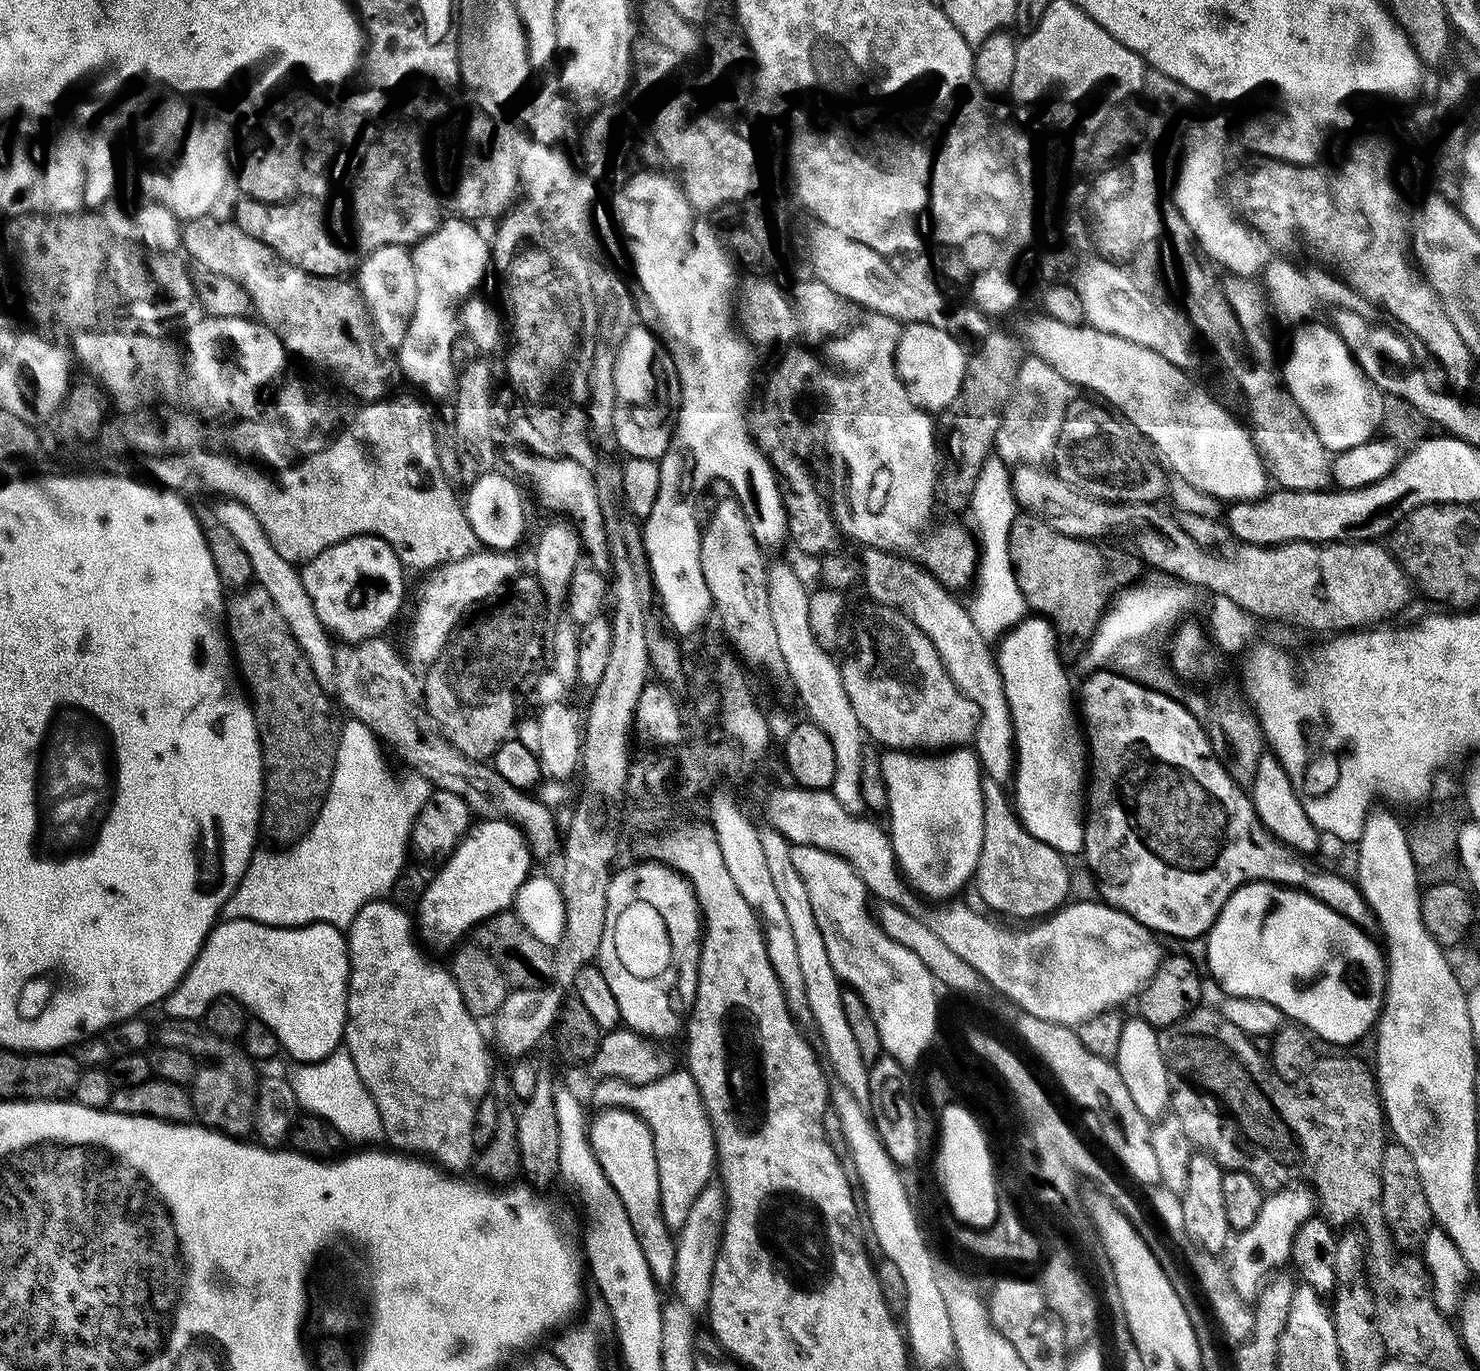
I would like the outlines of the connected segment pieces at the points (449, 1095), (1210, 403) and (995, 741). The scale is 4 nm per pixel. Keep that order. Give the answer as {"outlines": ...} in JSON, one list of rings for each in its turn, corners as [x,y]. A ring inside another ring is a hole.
{"outlines":[[[[384,898],[370,901],[346,929],[348,1021],[344,1023],[342,1044],[372,1095],[381,1115],[383,1135],[393,1144],[389,1145],[404,1154],[417,1148],[420,1151],[417,1153],[431,1158],[441,1169],[460,1174],[463,1168],[471,1165],[474,1157],[472,1127],[476,1107],[490,1092],[488,1048],[476,1025],[479,1024],[477,1017],[466,1010],[451,971],[431,964],[424,957],[425,949],[418,943],[413,917],[386,901]]],[[[1047,314],[1039,315],[1022,332],[1023,342],[1031,355],[1048,362],[1070,385],[1093,392],[1088,393],[1093,397],[1101,396],[1096,398],[1111,405],[1125,421],[1141,432],[1153,449],[1156,447],[1164,455],[1163,463],[1172,472],[1176,471],[1175,475],[1181,481],[1221,502],[1256,501],[1269,491],[1270,477],[1252,441],[1251,431],[1243,423],[1240,425],[1232,412],[1214,400],[1207,387],[1199,388],[1188,377],[1189,373],[1185,369],[1174,366],[1162,358],[1162,354],[1154,354],[1154,350],[1146,346],[1138,346],[1138,342],[1126,342],[1126,338],[1118,338],[1118,334],[1106,334],[1106,330],[1098,330],[1087,323],[1067,324]]],[[[864,546],[859,549],[859,567],[862,569],[862,583],[868,587],[868,592],[880,604],[889,604],[892,608],[901,608],[903,615],[912,620],[921,632],[930,638],[935,646],[940,661],[948,672],[948,676],[956,683],[956,688],[968,700],[973,700],[980,711],[980,725],[976,728],[974,737],[974,751],[976,759],[980,761],[981,769],[990,778],[1004,782],[1014,772],[1014,743],[1011,711],[1008,708],[1007,698],[1004,696],[1003,680],[994,661],[994,652],[990,644],[983,640],[982,634],[974,628],[969,609],[955,600],[953,593],[945,588],[935,576],[919,564],[912,562],[904,568],[905,561],[899,555],[885,552],[882,548]]]]}

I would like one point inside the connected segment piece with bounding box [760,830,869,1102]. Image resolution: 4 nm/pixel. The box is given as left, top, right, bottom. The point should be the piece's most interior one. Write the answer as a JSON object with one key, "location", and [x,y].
{"location":[823,987]}

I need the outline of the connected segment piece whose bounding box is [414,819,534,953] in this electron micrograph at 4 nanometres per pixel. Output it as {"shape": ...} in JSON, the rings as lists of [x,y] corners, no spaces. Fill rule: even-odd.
{"shape":[[[481,819],[469,827],[468,835],[441,864],[444,865],[441,866],[440,873],[429,882],[428,889],[420,896],[420,909],[414,912],[414,920],[418,925],[419,939],[429,949],[437,948],[438,951],[447,953],[453,946],[459,945],[467,937],[464,935],[467,932],[469,935],[477,924],[513,907],[519,887],[530,875],[528,867],[534,864],[534,857],[528,850],[528,841],[524,839],[523,832],[515,824],[508,820]]]}

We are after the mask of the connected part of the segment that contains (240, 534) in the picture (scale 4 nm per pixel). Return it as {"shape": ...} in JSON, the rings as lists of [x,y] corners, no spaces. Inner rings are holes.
{"shape":[[[221,499],[213,505],[212,511],[218,522],[226,526],[239,543],[242,550],[250,560],[251,570],[255,583],[265,588],[270,594],[270,598],[280,615],[286,620],[289,626],[289,632],[299,644],[299,648],[304,652],[312,670],[320,683],[324,686],[331,685],[336,675],[334,644],[329,636],[327,628],[317,616],[313,604],[310,602],[310,596],[305,590],[304,583],[301,582],[300,573],[295,565],[292,565],[274,548],[273,544],[267,538],[265,531],[262,530],[261,523],[258,522],[254,514],[250,514],[241,503],[233,500]]]}

